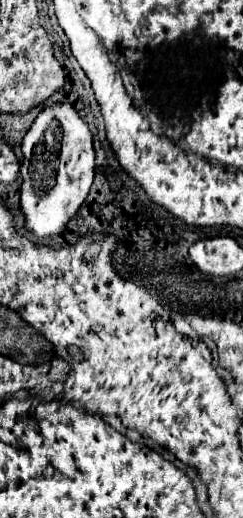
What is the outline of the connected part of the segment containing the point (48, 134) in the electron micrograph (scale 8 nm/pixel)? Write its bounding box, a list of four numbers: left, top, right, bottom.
[21,104,95,242]

